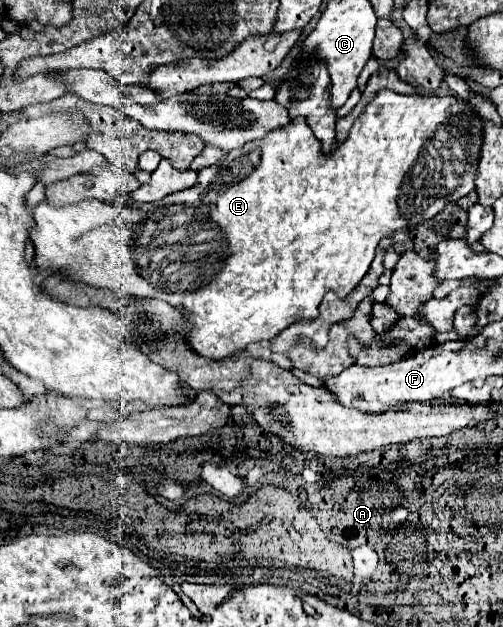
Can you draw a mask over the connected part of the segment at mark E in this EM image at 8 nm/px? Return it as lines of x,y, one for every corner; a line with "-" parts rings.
382,89
374,101
364,109
364,113
354,123
348,139
342,143
342,147
336,147
330,155
320,153
320,141
312,135
310,127
306,125
306,119
294,119
286,127
280,127
278,131
270,131
262,141
250,141
242,151
236,155
236,151
230,151
218,165
210,165
198,171
198,181
194,187
184,189
180,193
168,195
162,201
150,203
150,205
126,205
118,209
116,205
102,203
102,201
80,201
78,205
66,205
66,207
54,207
48,203
40,203
34,209
34,219
29,236
34,245
34,265
38,271
50,271
50,273
62,273
72,281
80,281
98,289
110,289
120,297
130,299
132,303
138,299
162,299
168,305
176,307
188,323
192,323
192,329
186,337
186,343
190,349
194,349
198,355
204,355
208,359
226,359
236,355
240,349
246,349
248,343
254,341
270,341
280,331
290,327
292,323
306,319
312,321
318,315
318,305
322,297
328,291
334,291
340,299
346,299
346,295
360,283
360,279
370,269
370,263
374,259
374,251
382,237
394,235
398,229
416,227
426,219
432,219
438,211
446,207
446,203
458,201
460,197
468,195
474,189
474,179
478,171
478,159
480,159
480,145
482,145
482,127
480,127
480,115
476,113
474,105
468,101
456,101
454,97
420,97
420,95
400,95
388,89

